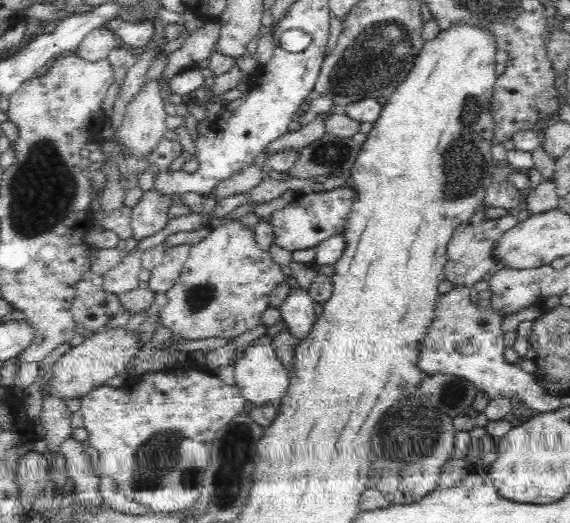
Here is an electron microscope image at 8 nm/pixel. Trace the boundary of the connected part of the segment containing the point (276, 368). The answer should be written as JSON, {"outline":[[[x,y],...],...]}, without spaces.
{"outline":[[[267,340],[259,341],[249,345],[242,354],[235,365],[235,380],[245,404],[261,407],[271,401],[280,401],[288,391],[290,380],[288,371],[273,350],[272,344]]]}

